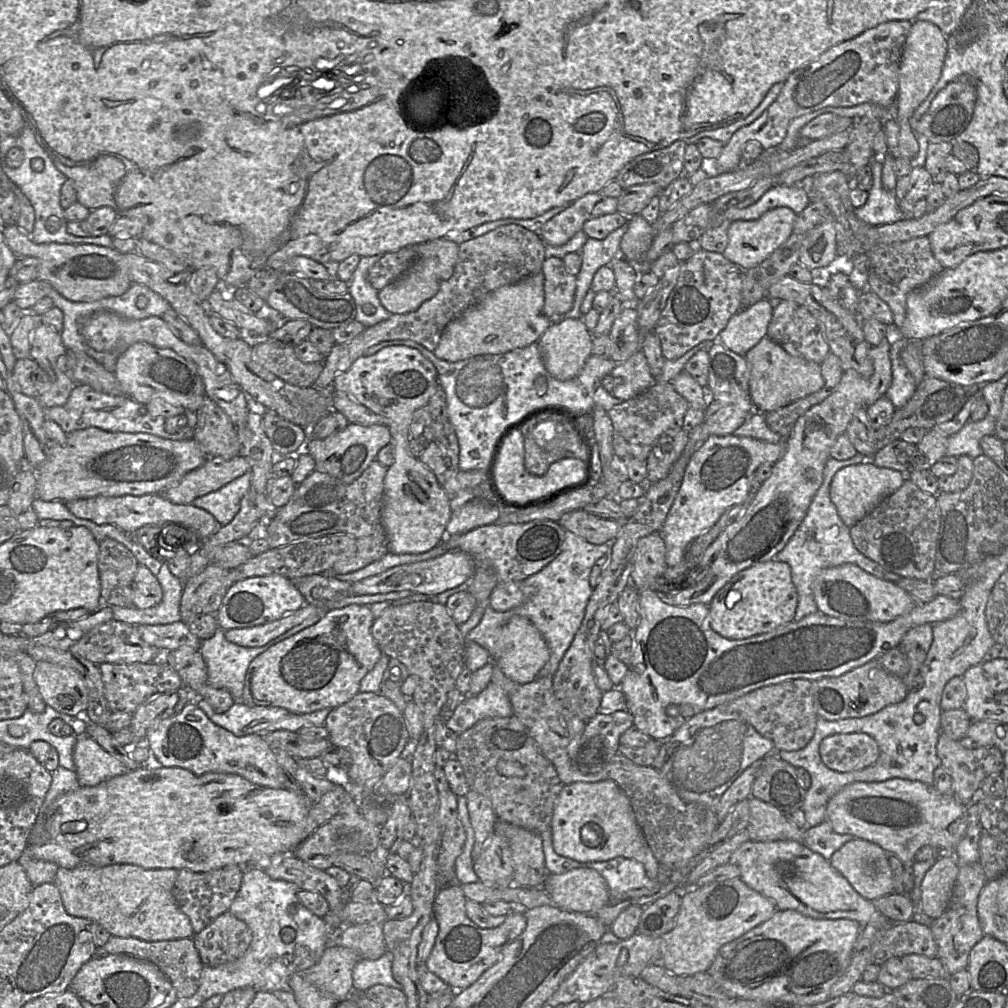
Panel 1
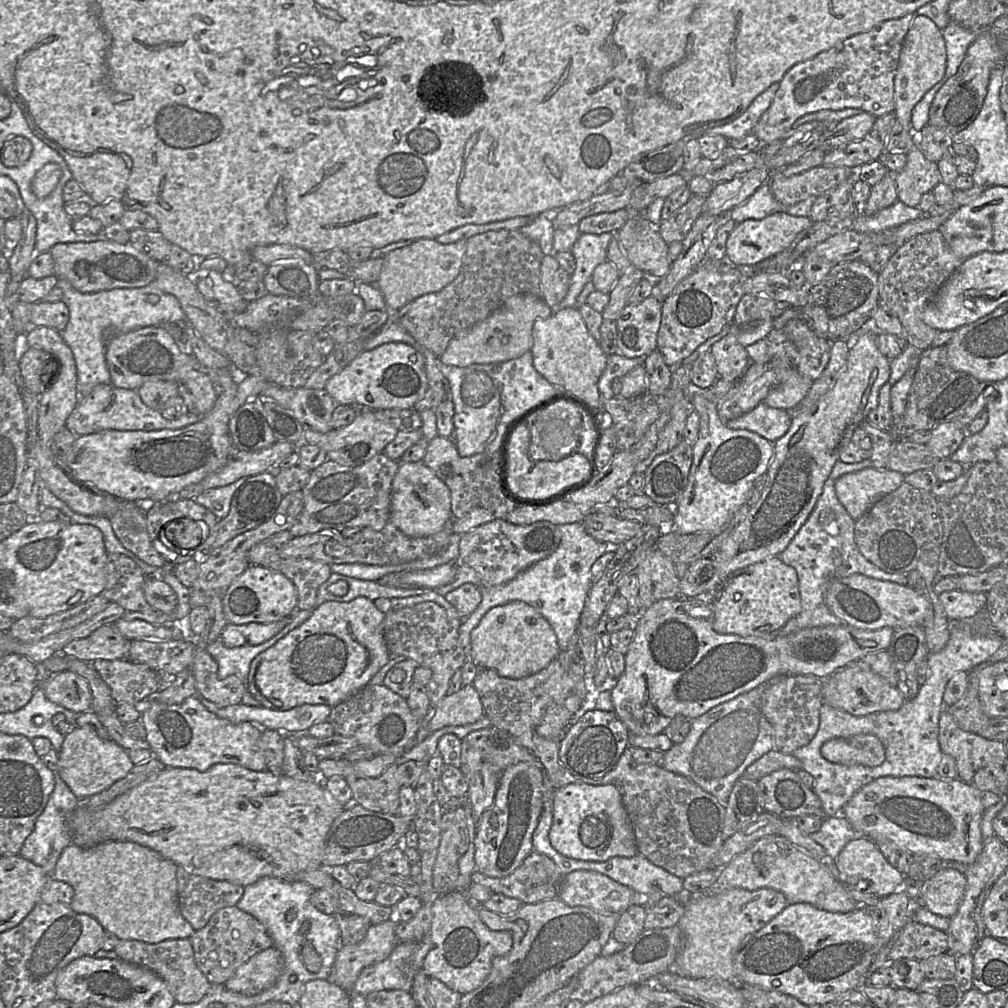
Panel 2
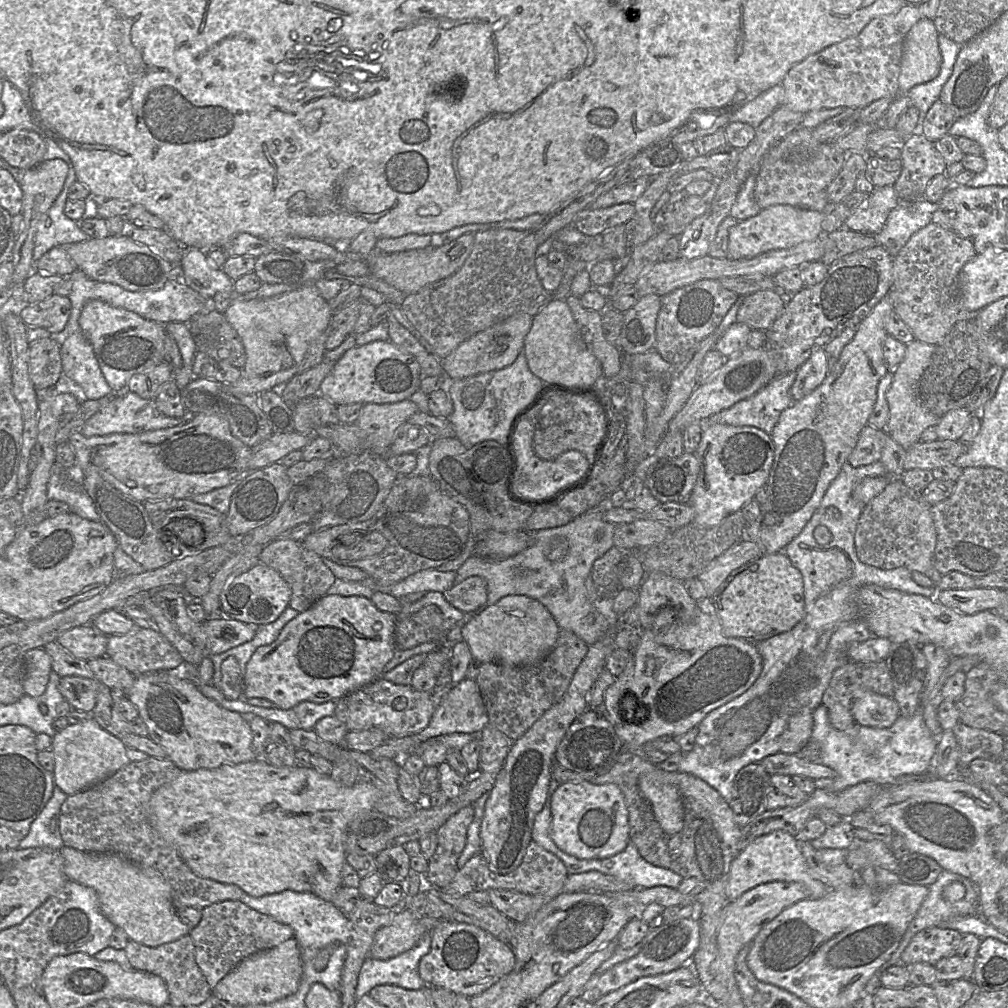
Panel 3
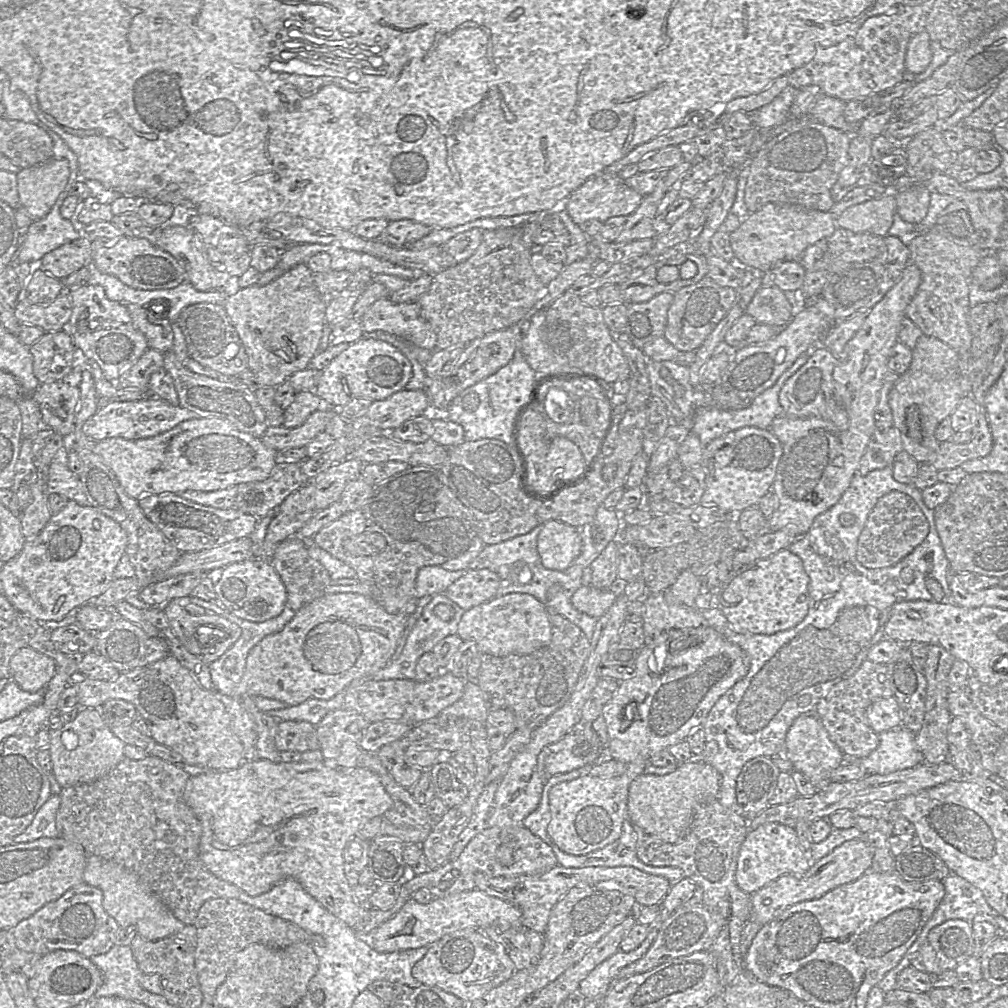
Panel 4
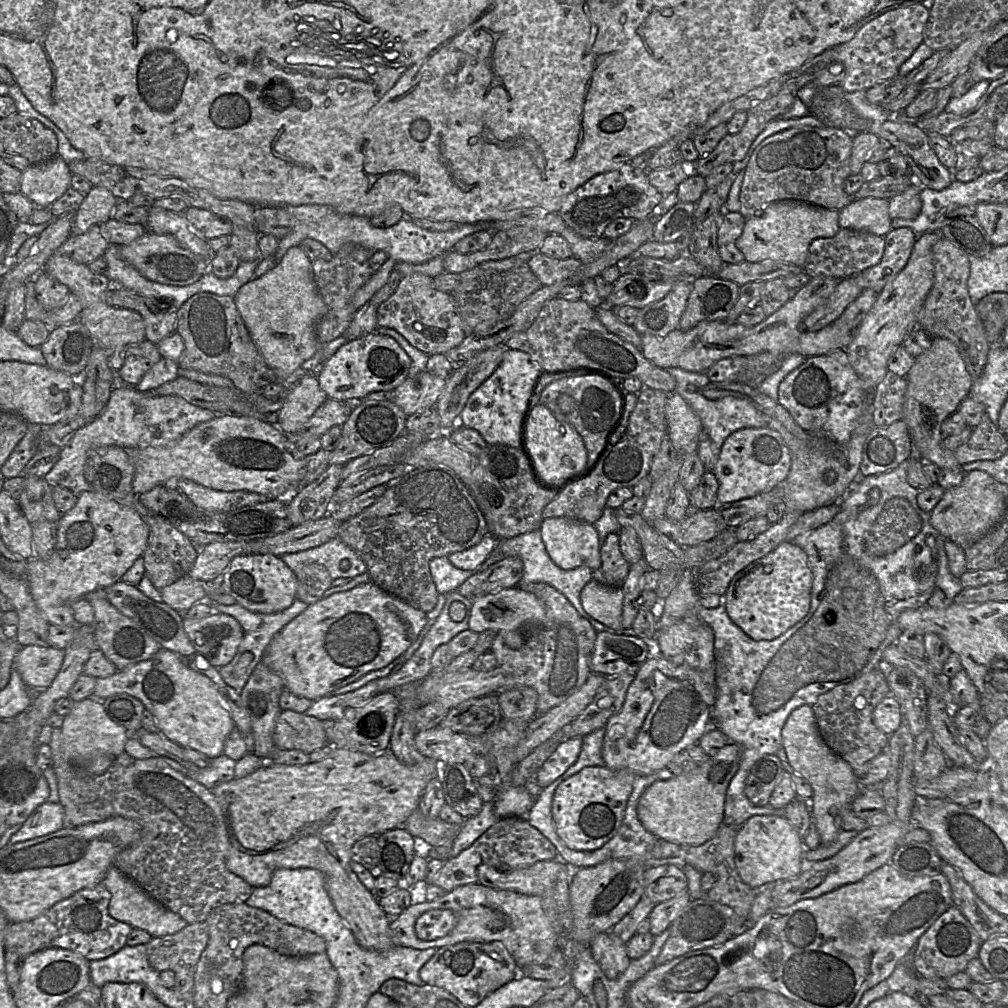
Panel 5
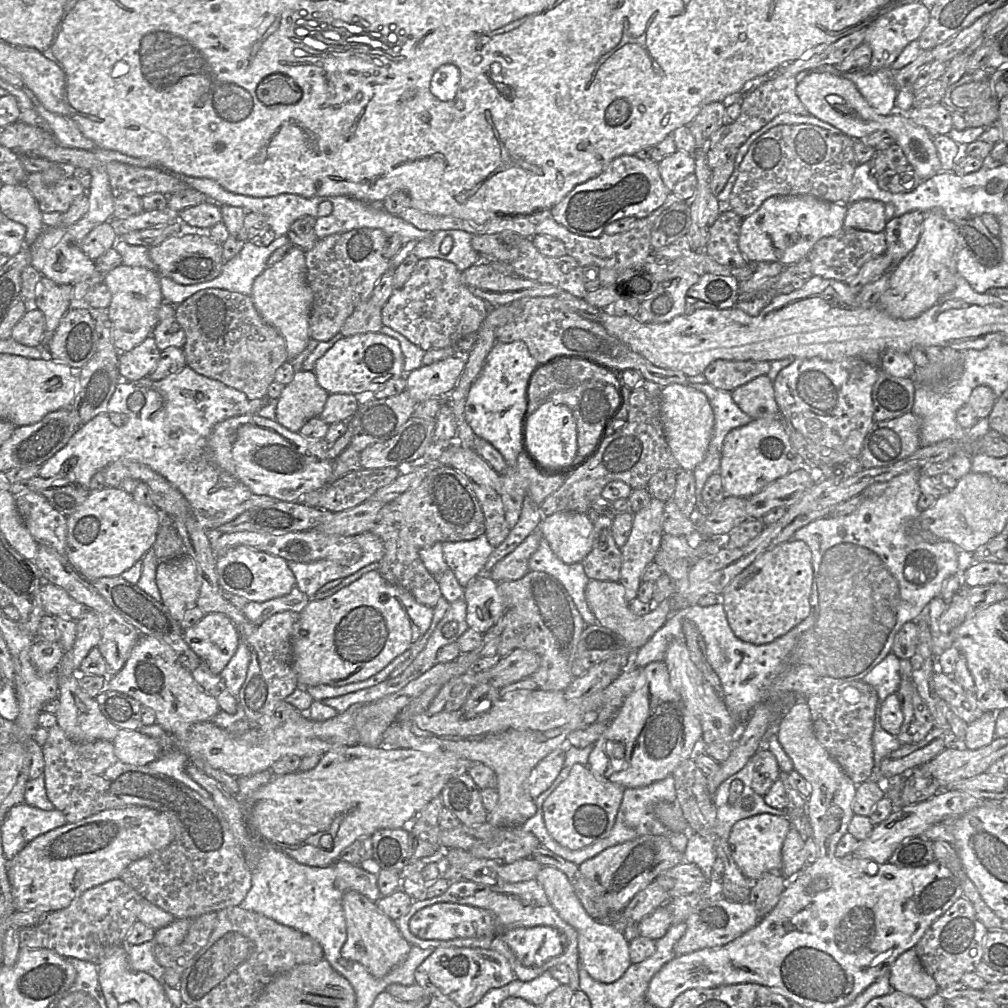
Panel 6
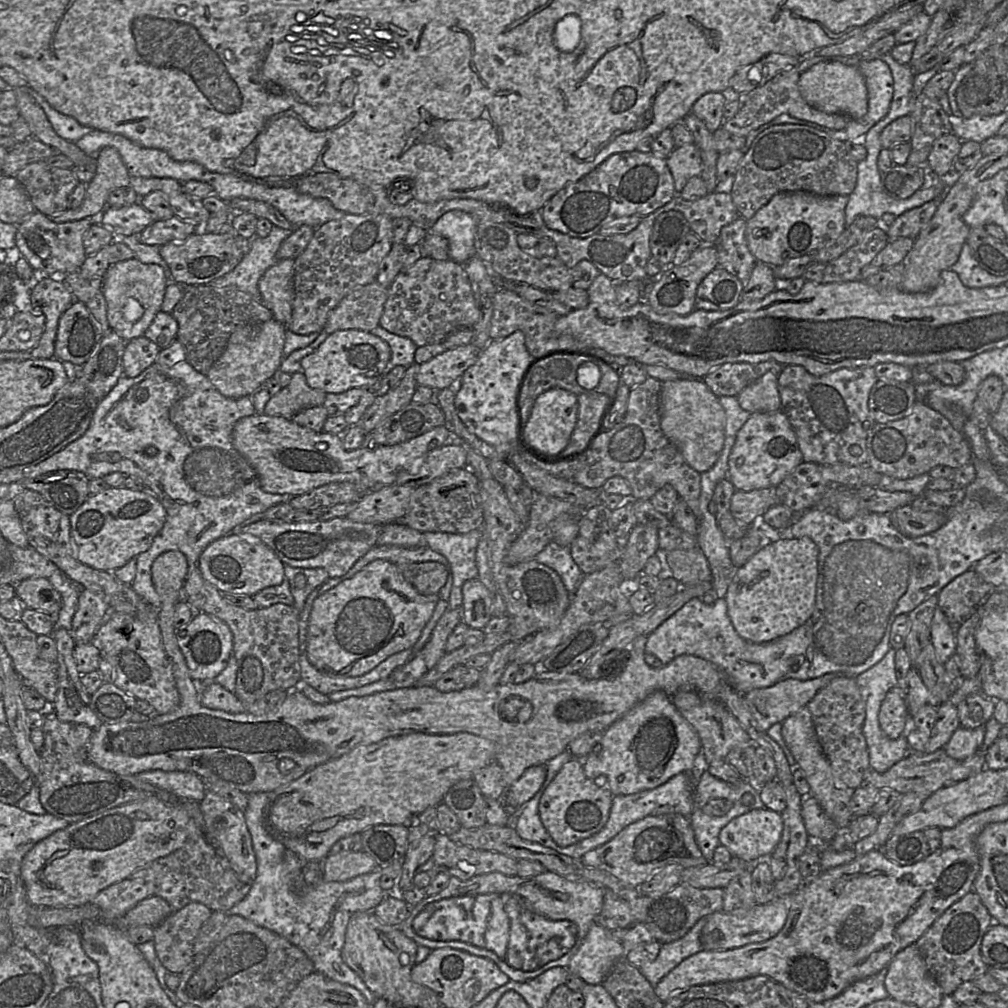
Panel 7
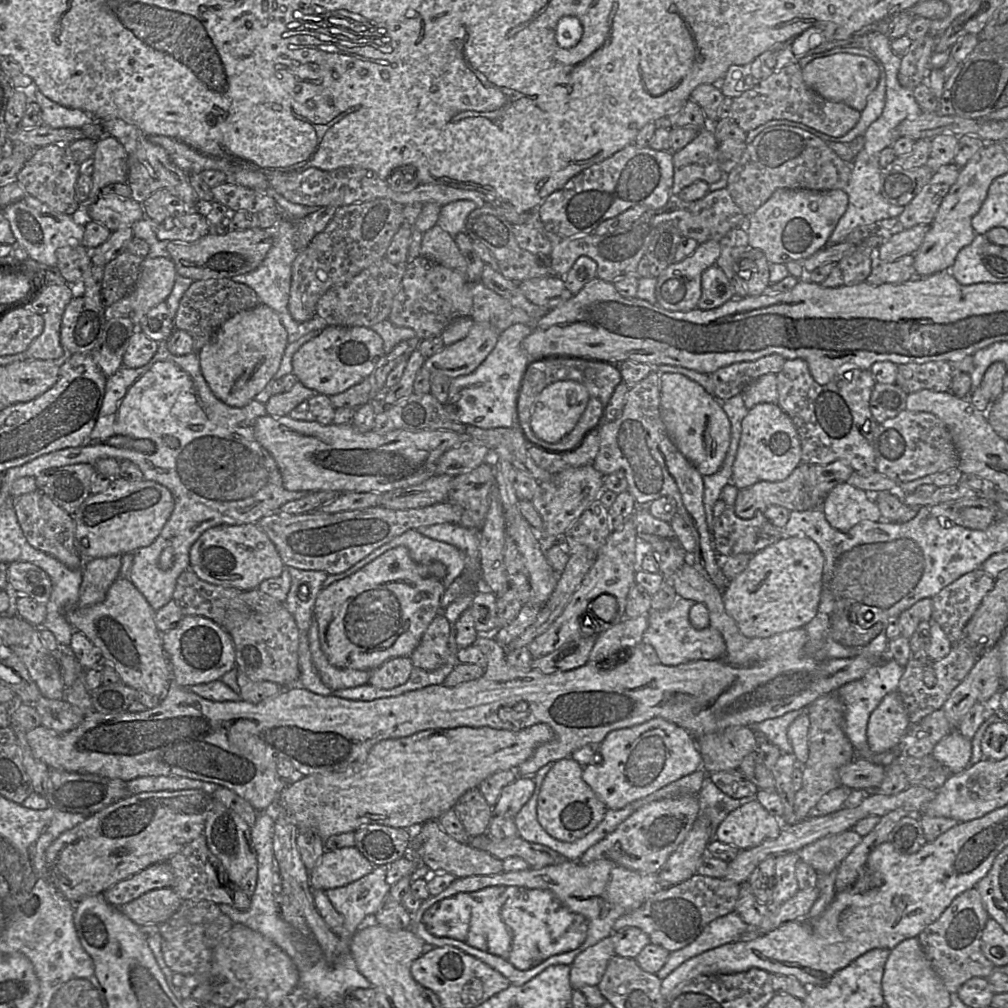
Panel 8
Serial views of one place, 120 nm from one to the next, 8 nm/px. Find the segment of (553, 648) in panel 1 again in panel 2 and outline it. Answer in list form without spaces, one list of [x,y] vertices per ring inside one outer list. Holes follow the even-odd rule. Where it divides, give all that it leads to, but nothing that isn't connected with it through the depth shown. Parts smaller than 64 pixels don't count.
[[[582,522],[561,524],[558,528],[561,532],[561,542],[557,550],[506,583],[496,586],[484,586],[474,569],[460,561],[455,561],[457,562],[457,572],[454,580],[449,584],[433,589],[438,594],[449,593],[449,591],[455,590],[465,583],[472,583],[482,593],[482,601],[478,608],[466,619],[462,619],[462,624],[459,627],[459,641],[467,654],[467,660],[470,659],[471,632],[490,609],[512,601],[523,601],[534,607],[551,625],[557,637],[560,651],[568,648],[571,639],[576,634],[580,616],[592,586],[592,565],[607,552],[607,544],[590,536]],[[556,566],[563,568],[564,575],[562,577],[556,576]]]

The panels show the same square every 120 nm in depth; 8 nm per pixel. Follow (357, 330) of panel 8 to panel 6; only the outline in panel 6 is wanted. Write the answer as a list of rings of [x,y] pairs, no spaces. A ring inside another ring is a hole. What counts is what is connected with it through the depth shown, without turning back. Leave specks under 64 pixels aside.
[[[379,332],[342,337],[314,365],[318,384],[330,394],[375,392],[404,374],[404,356],[398,340]]]

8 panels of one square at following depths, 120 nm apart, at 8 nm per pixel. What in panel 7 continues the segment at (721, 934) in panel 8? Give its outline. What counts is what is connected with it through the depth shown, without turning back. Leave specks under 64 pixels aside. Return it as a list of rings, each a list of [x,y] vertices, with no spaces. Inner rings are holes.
[[[703,917],[682,938],[662,944],[657,958],[639,968],[653,987],[683,960],[703,950],[700,935],[706,922],[707,917]]]

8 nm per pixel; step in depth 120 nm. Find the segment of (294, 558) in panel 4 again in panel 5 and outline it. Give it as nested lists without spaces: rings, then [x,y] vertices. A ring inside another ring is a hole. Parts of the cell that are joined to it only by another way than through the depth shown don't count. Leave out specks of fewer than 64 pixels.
[[[306,564],[300,570],[295,570],[295,574],[297,576],[296,598],[308,605],[324,598],[324,592],[332,587],[333,579],[322,564]]]

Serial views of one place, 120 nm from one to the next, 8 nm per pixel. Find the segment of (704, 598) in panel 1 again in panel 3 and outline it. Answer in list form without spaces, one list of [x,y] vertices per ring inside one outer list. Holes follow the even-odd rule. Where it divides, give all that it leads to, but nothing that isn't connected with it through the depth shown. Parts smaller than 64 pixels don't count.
[[[887,294],[860,323],[854,338],[844,347],[839,360],[823,383],[781,413],[771,434],[775,457],[765,485],[767,501],[764,505],[760,505],[761,514],[753,524],[746,525],[745,521],[742,535],[742,541],[757,543],[763,548],[765,555],[783,551],[801,533],[818,509],[830,484],[847,462],[857,444],[860,432],[868,424],[877,401],[878,384],[890,371],[885,363],[883,343],[888,335],[885,329],[886,317],[892,312],[893,307]]]

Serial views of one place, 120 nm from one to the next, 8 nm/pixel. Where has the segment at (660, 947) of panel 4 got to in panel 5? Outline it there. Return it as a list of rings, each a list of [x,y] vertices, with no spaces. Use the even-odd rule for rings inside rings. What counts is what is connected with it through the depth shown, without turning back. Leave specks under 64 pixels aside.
[[[706,896],[692,899],[669,926],[669,938],[658,955],[655,966],[673,960],[693,950],[720,946],[745,929],[745,920],[724,904],[709,900]]]

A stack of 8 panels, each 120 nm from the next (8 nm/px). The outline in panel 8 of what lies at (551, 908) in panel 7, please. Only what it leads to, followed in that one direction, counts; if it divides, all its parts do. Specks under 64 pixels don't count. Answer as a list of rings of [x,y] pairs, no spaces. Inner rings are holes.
[[[606,859],[596,860],[589,864],[581,864],[577,861],[566,860],[563,863],[549,865],[543,868],[529,867],[523,871],[501,872],[495,875],[472,875],[464,878],[457,878],[441,893],[435,896],[429,896],[422,901],[419,909],[414,914],[411,914],[409,929],[425,943],[434,947],[450,945],[462,950],[501,973],[509,980],[510,984],[521,986],[551,965],[564,964],[570,966],[580,952],[612,935],[614,933],[613,924],[619,917],[641,907],[646,900],[662,889],[657,873],[644,874],[632,871]],[[489,886],[517,886],[551,892],[568,910],[582,915],[587,920],[588,931],[585,941],[575,950],[550,956],[537,966],[528,970],[518,970],[511,963],[499,956],[471,947],[462,941],[448,937],[434,936],[425,929],[422,923],[422,917],[425,911],[433,904],[460,892],[474,892]]]

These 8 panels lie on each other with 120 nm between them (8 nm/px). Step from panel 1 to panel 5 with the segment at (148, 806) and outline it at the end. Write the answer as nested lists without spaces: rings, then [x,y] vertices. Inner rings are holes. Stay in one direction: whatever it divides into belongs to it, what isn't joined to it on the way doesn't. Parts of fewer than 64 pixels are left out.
[[[334,748],[319,762],[304,765],[266,765],[243,778],[233,778],[214,787],[211,792],[221,806],[230,839],[226,859],[229,871],[244,879],[253,888],[269,885],[278,869],[309,868],[320,871],[325,879],[329,898],[339,916],[363,948],[384,951],[393,947],[390,917],[380,908],[377,898],[358,881],[350,868],[351,848],[360,838],[378,836],[396,827],[419,807],[420,798],[431,779],[437,777],[440,764],[424,759],[414,765],[401,763],[389,751],[366,754]]]

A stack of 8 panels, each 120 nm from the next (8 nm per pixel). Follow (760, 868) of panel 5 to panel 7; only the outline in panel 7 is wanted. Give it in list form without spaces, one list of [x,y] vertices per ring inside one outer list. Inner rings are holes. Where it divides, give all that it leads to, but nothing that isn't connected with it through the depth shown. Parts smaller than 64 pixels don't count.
[[[767,808],[752,809],[730,820],[719,833],[719,842],[733,856],[755,863],[767,859],[783,830],[781,813]]]

